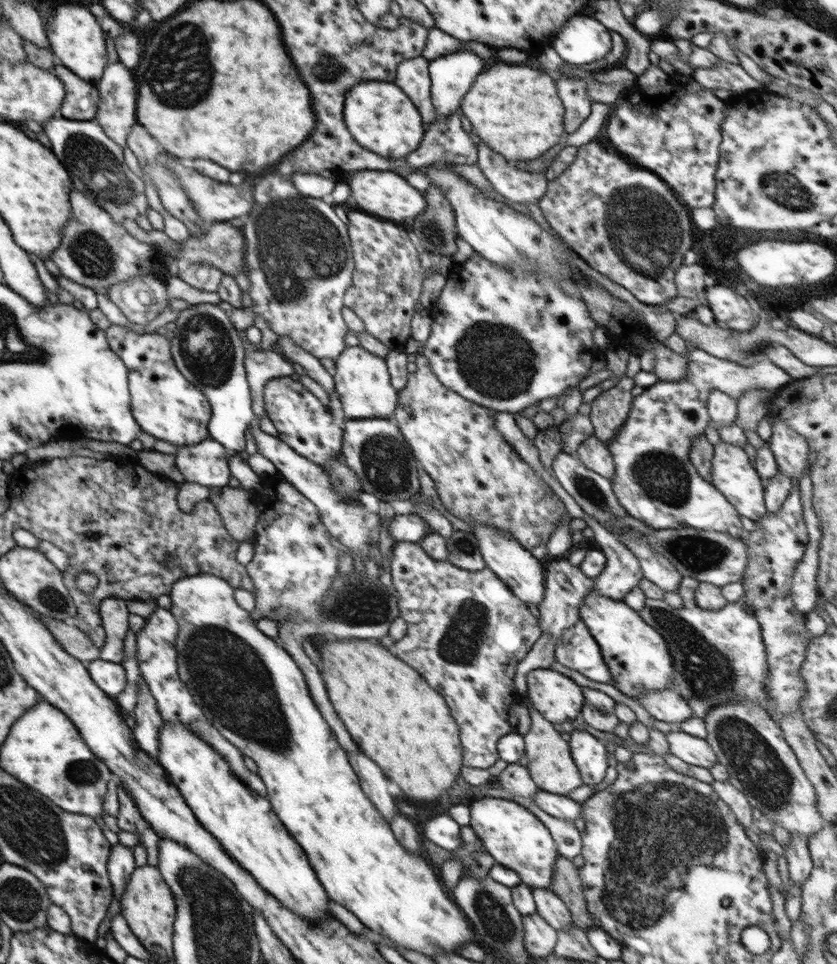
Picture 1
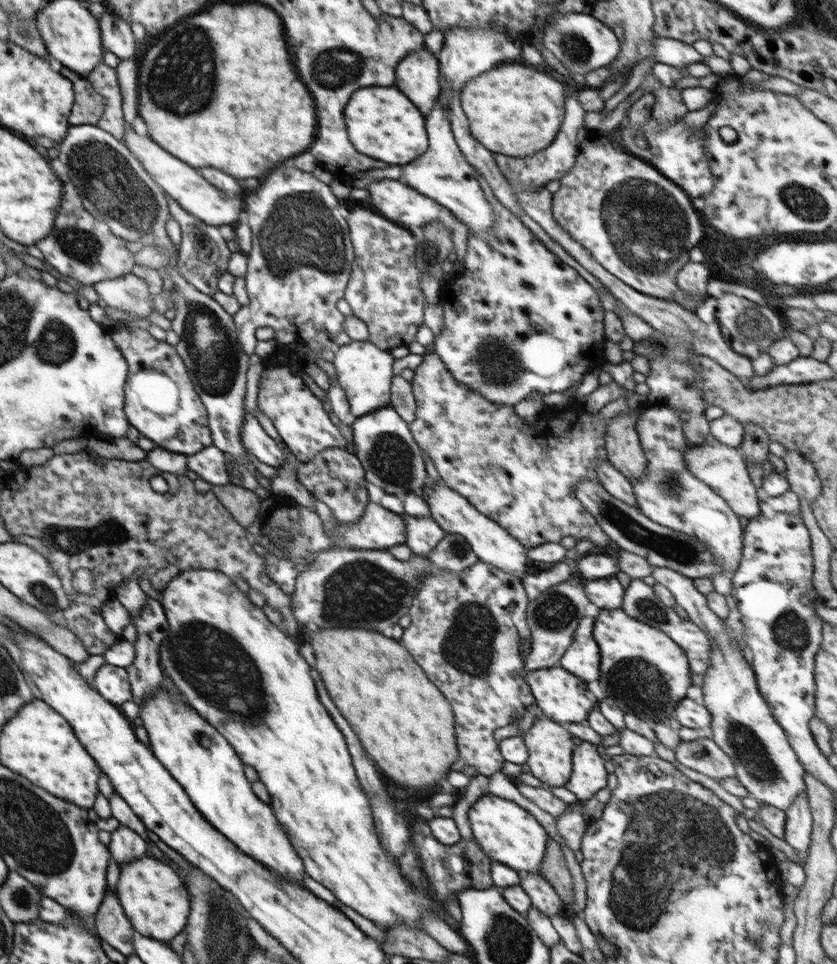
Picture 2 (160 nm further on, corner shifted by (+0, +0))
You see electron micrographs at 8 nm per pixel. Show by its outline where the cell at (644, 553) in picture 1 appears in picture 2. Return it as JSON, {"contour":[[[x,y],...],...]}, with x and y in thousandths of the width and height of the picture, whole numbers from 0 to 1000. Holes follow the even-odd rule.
{"contour":[[[797,588],[779,589],[785,606],[796,609],[812,630],[822,636],[823,643],[847,660],[849,668],[848,691],[840,702],[841,732],[851,742],[849,755],[855,772],[870,784],[876,784],[879,807],[892,817],[896,826],[910,835],[925,836],[934,842],[961,820],[962,799],[941,770],[939,760],[924,746],[920,733],[908,720],[904,705],[892,680],[873,663],[864,643],[843,627],[843,617],[836,616],[822,600]]]}

